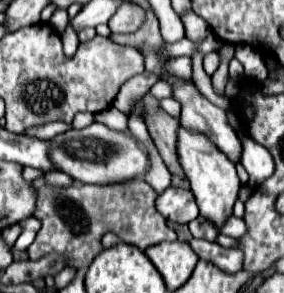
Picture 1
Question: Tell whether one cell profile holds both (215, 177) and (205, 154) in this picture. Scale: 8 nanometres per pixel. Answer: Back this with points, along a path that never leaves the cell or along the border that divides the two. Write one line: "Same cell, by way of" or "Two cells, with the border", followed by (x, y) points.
Same cell, by way of (209, 166)

